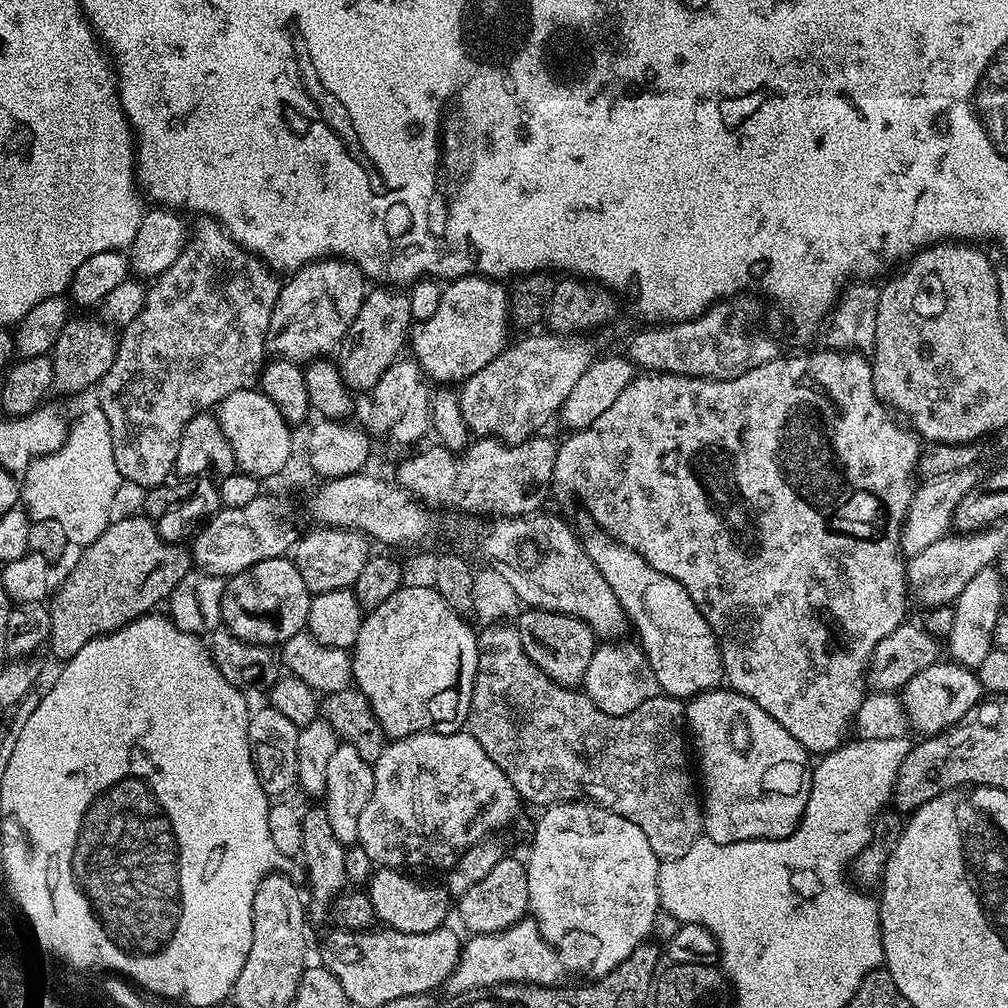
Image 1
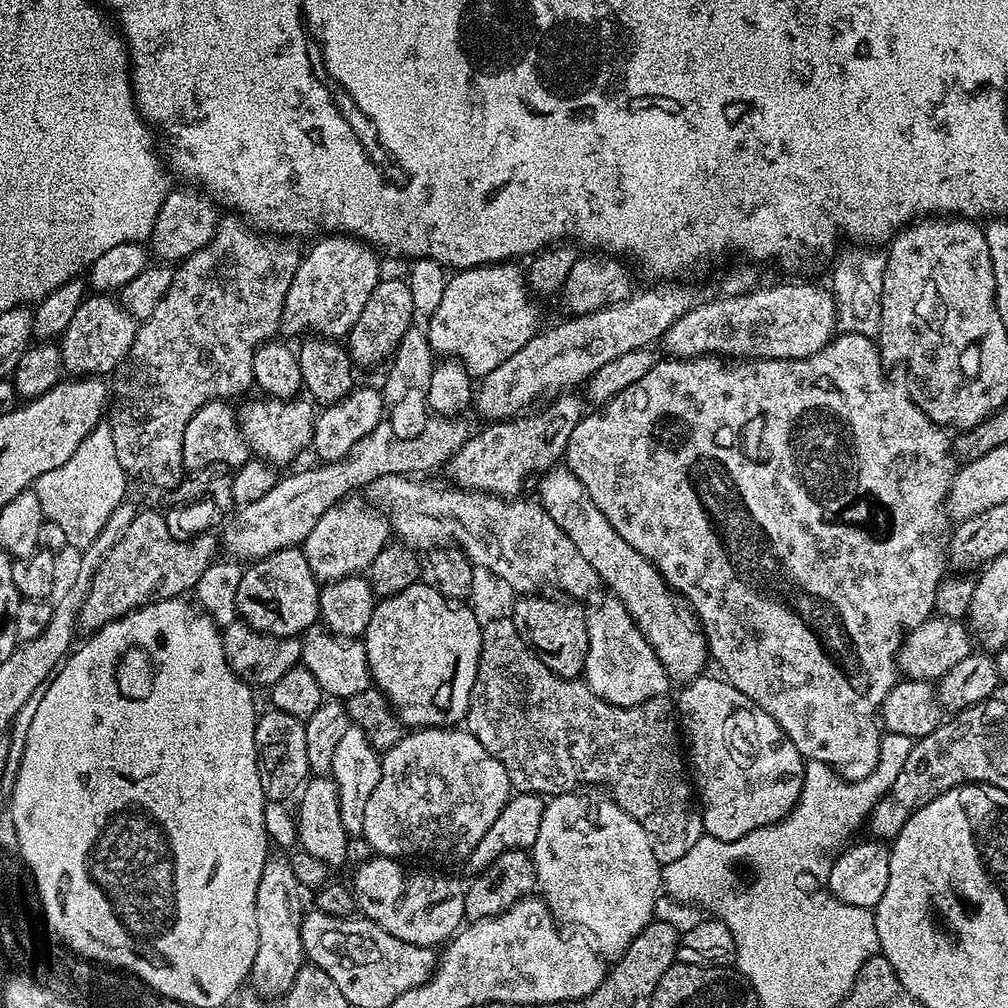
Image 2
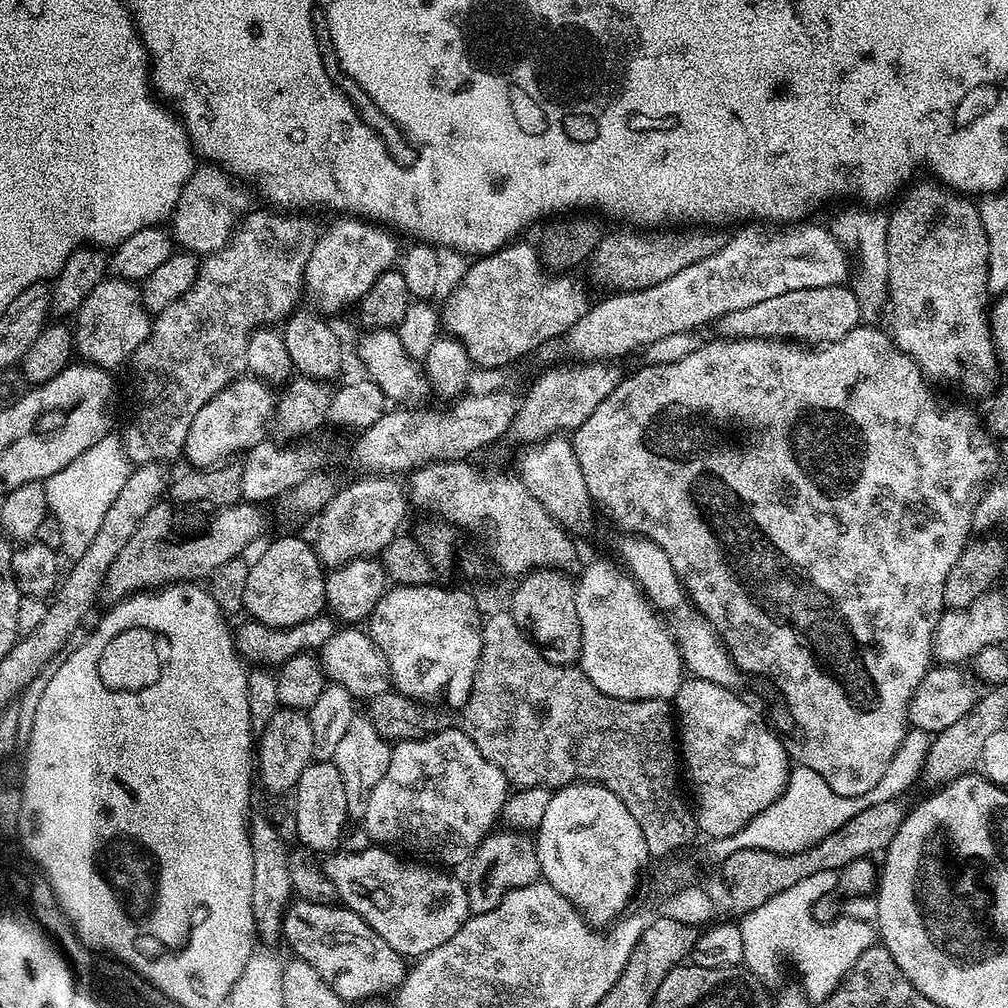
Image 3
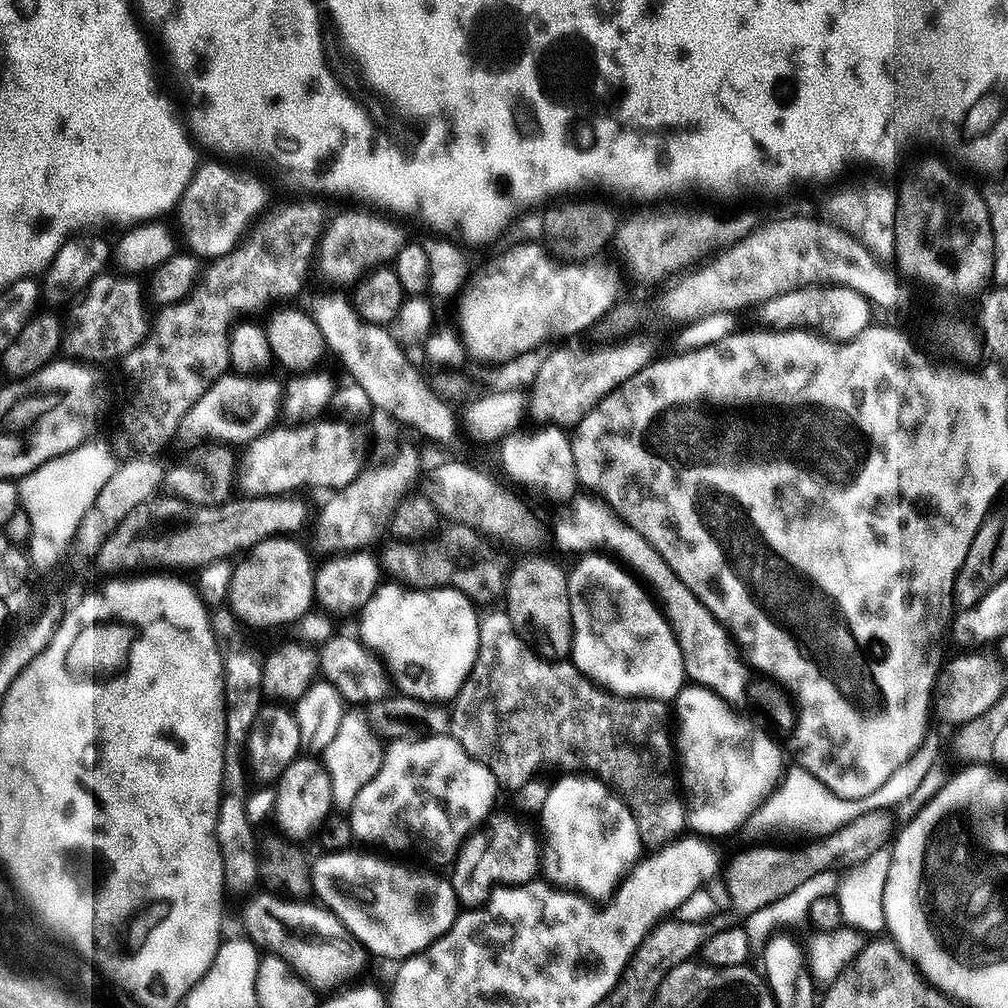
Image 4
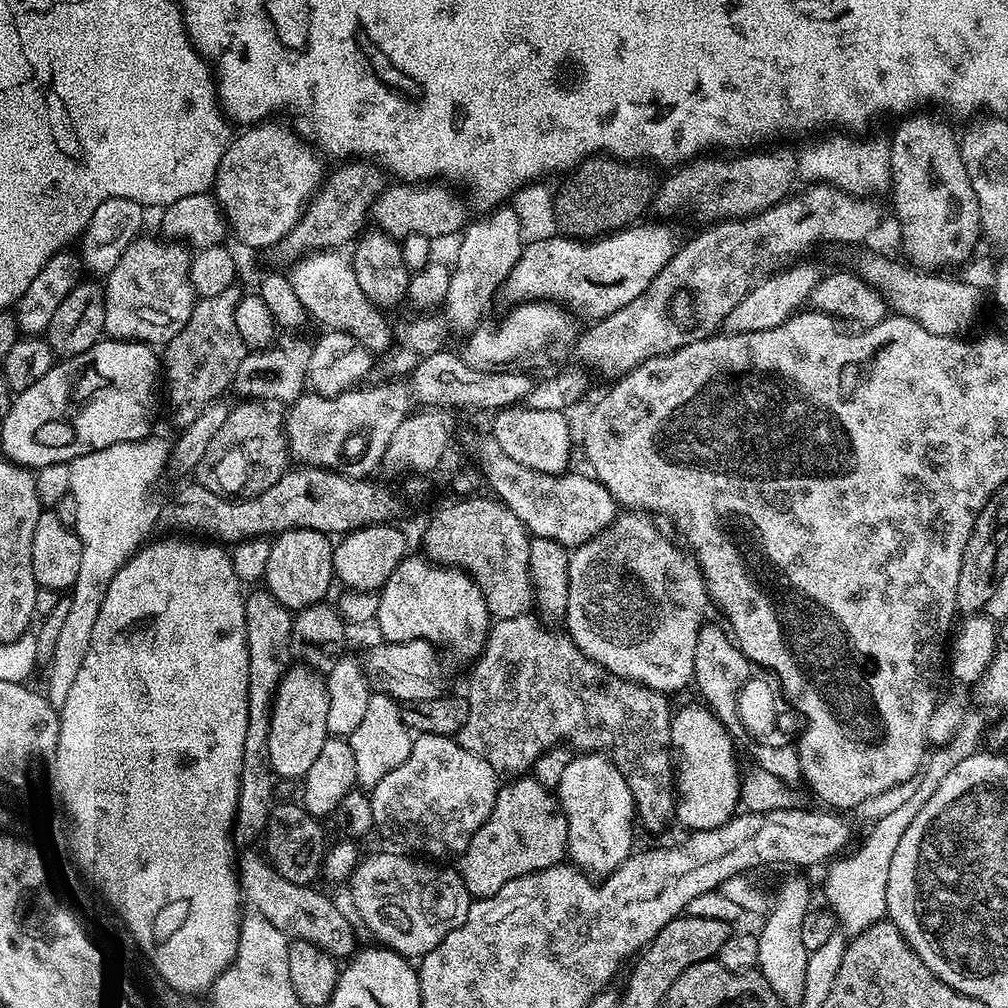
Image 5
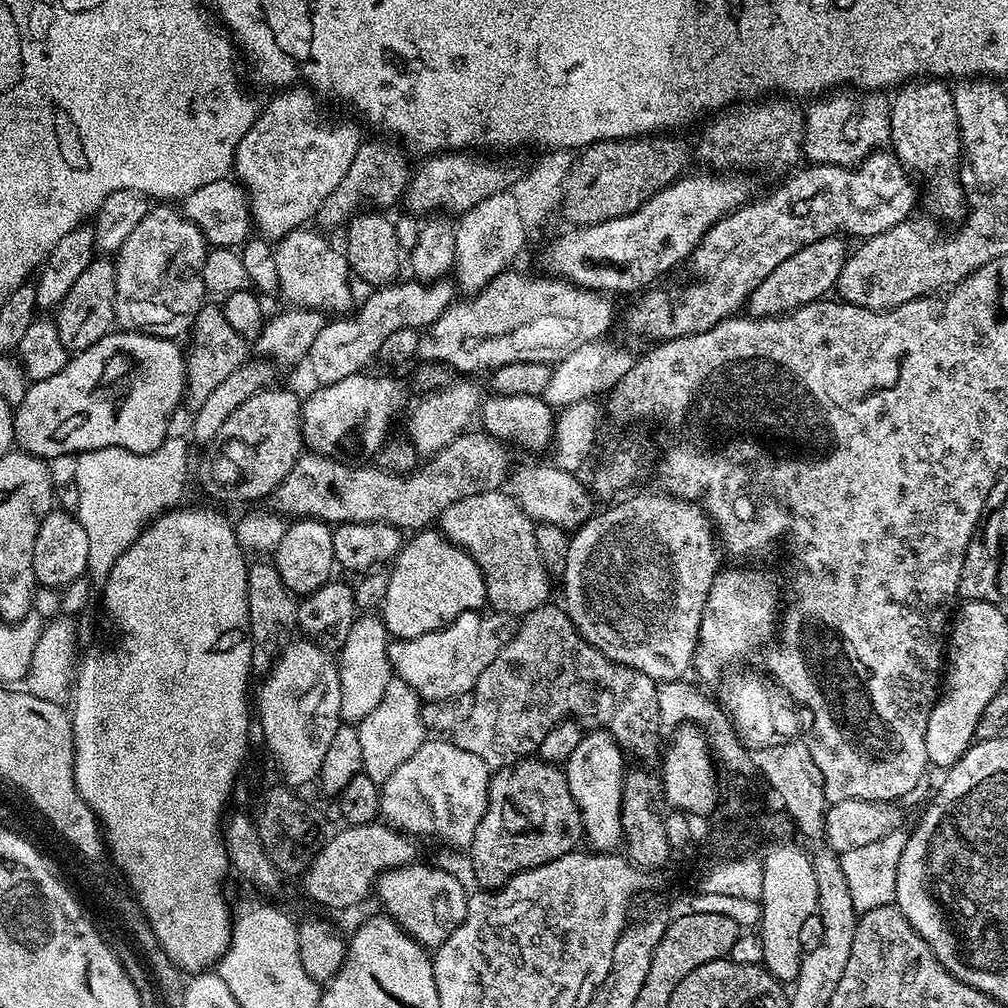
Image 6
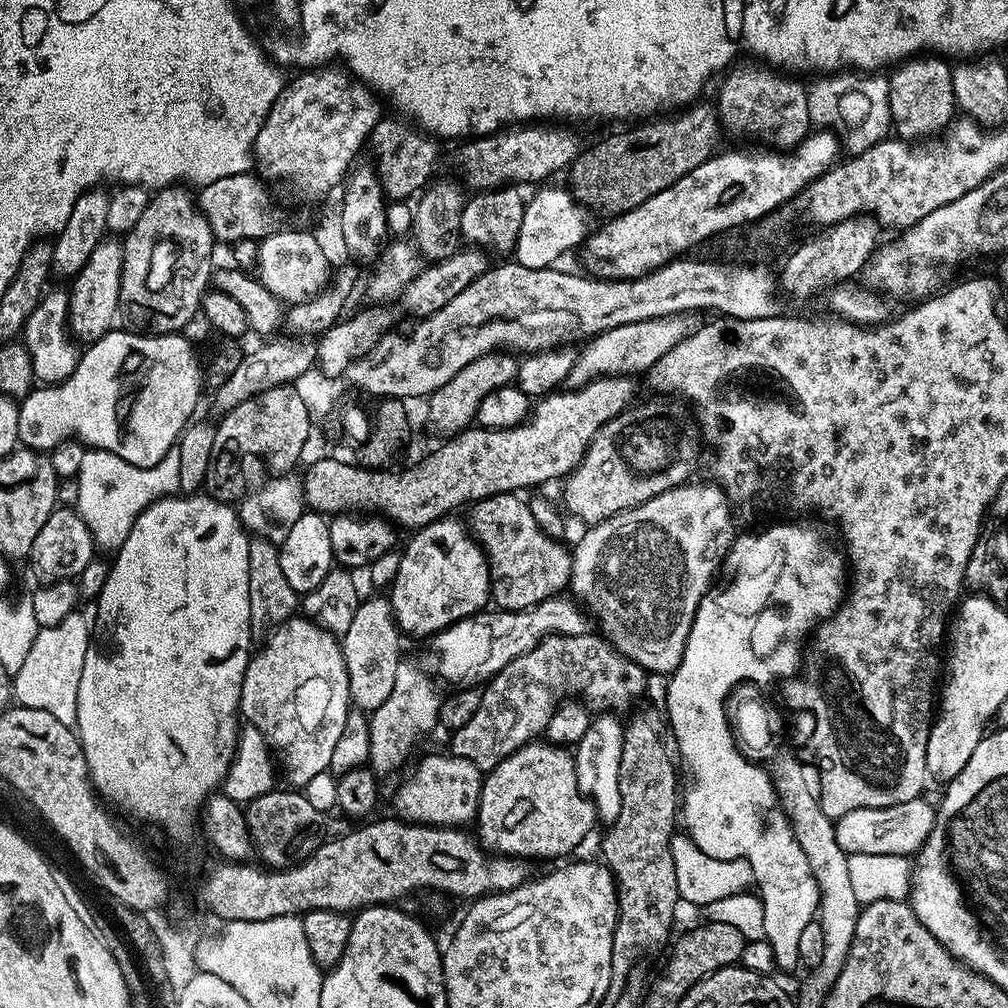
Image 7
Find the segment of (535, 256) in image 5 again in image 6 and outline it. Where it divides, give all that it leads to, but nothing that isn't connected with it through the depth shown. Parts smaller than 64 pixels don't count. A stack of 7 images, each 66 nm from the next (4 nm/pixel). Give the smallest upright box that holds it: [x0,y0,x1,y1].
[540,171,753,294]

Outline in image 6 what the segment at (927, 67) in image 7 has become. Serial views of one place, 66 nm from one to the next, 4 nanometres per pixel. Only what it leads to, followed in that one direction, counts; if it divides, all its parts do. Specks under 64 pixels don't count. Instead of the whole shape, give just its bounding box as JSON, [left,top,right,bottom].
[890,78,966,222]

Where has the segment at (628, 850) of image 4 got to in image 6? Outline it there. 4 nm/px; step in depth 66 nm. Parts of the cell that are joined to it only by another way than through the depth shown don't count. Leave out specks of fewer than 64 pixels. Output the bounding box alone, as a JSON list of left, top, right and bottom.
[562,731,626,854]

